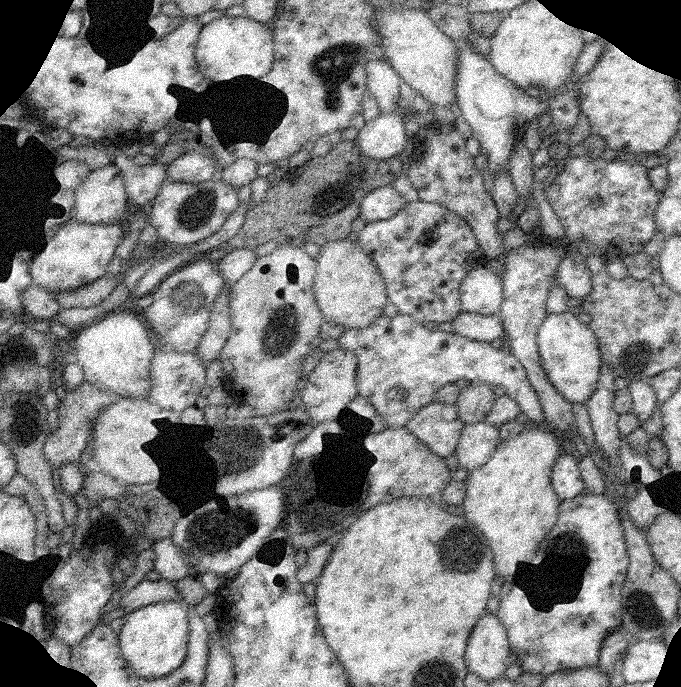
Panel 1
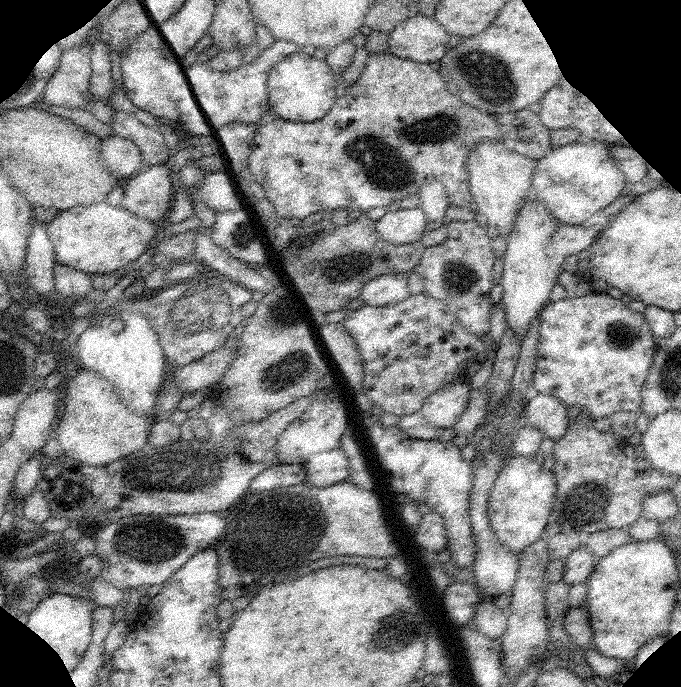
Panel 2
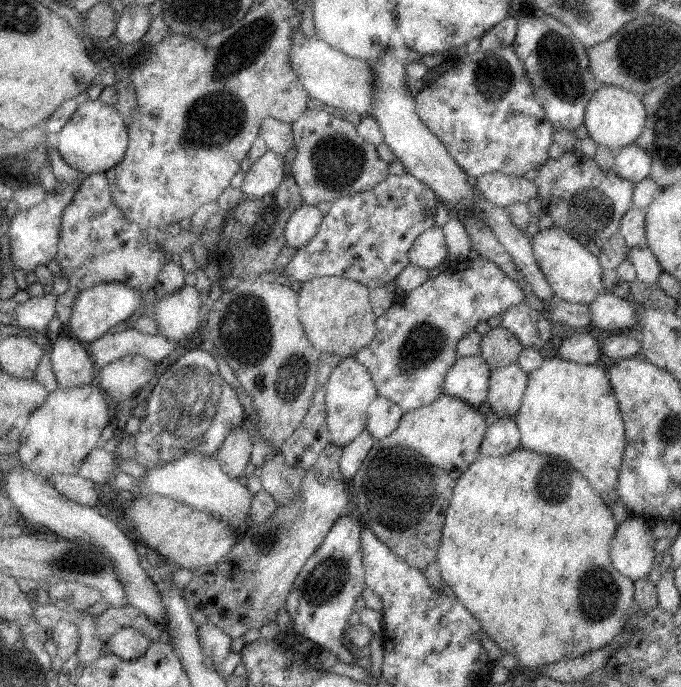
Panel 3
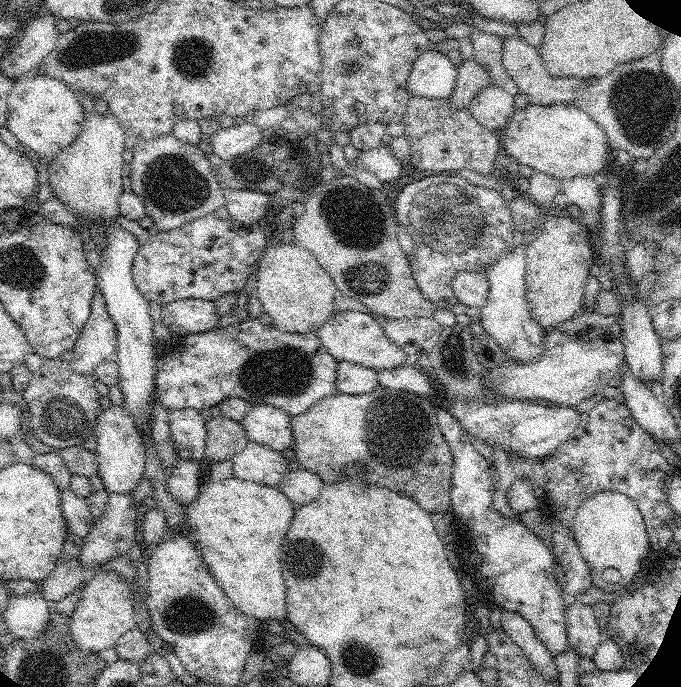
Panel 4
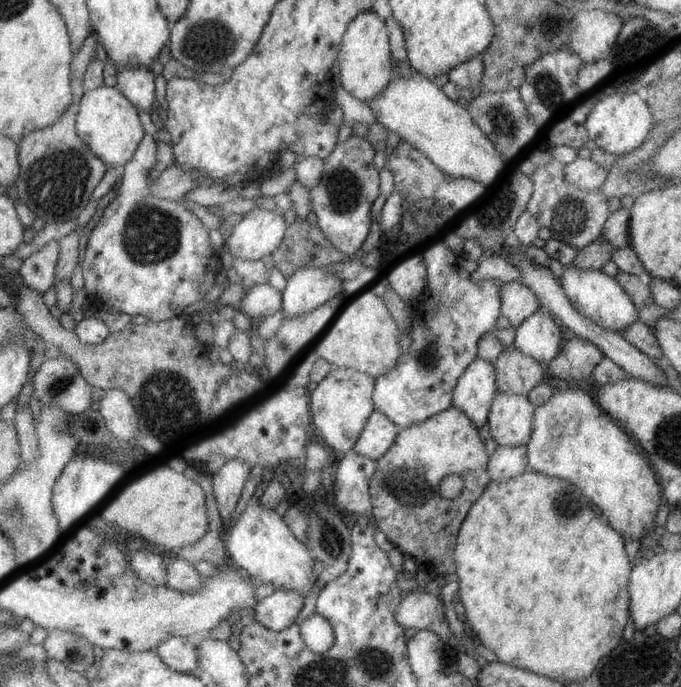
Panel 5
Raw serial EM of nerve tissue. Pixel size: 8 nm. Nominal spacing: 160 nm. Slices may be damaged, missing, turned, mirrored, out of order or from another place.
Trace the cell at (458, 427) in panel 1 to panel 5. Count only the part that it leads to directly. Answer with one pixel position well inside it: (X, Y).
(475, 391)

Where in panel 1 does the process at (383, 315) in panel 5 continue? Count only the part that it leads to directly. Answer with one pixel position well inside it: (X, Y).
(350, 291)

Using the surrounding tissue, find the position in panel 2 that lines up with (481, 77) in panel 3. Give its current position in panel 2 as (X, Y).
(609, 329)

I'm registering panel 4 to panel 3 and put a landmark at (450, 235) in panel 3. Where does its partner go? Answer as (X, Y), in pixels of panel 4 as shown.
(159, 320)

